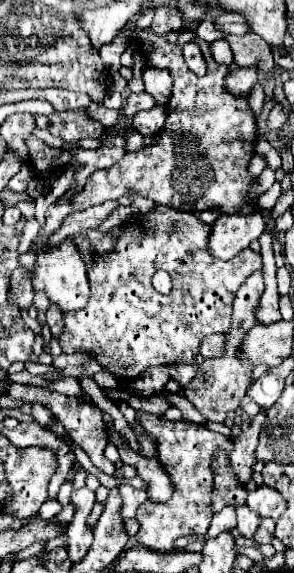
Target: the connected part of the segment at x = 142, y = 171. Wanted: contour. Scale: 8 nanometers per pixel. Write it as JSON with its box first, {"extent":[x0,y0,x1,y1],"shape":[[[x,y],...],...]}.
{"extent":[72,29,268,215],"shape":[[[152,29],[138,33],[138,47],[146,59],[146,67],[166,69],[174,79],[172,95],[166,103],[166,123],[154,135],[152,145],[126,153],[124,159],[110,169],[96,171],[90,177],[90,191],[82,191],[82,195],[74,199],[72,207],[76,211],[100,205],[108,199],[120,199],[130,191],[136,191],[160,205],[190,213],[204,209],[222,209],[222,213],[244,215],[254,211],[268,213],[260,209],[256,197],[248,197],[250,187],[256,181],[256,177],[248,173],[248,165],[256,155],[254,145],[258,139],[256,119],[248,105],[248,97],[234,95],[226,89],[224,79],[230,75],[230,67],[218,65],[212,59],[208,41],[194,37],[188,31],[178,35],[184,35],[184,43],[188,39],[200,43],[208,61],[208,73],[204,77],[196,77],[184,63],[182,47],[178,45],[172,49],[172,43],[166,47],[166,35],[156,35]]]}

